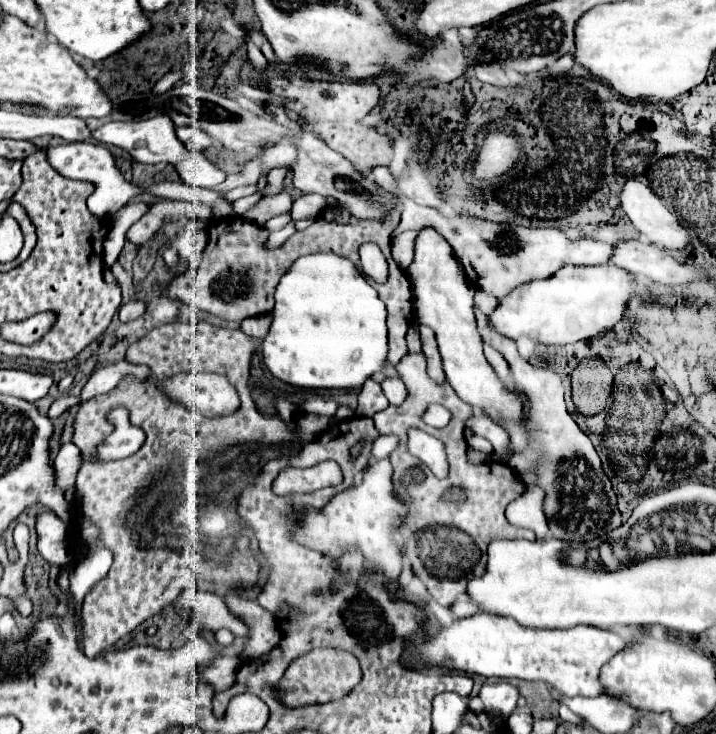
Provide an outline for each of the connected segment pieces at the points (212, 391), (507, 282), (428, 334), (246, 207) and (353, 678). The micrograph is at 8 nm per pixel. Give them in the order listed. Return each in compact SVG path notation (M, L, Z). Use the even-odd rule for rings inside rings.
M180 373L161 382L163 392L199 416L229 414L239 408L239 396L227 378L215 373Z
M401 196L399 202L403 206L403 218L397 230L393 232L393 236L403 230L417 230L419 226L435 226L435 230L439 230L449 240L449 244L457 250L465 268L465 276L471 282L475 282L483 292L495 298L503 298L509 290L513 290L515 286L527 280L547 278L565 264L593 264L591 246L583 248L585 240L573 242L559 228L515 226L507 222L491 222L465 214L447 218L435 208L415 204L407 196Z
M419 326L421 332L421 344L423 344L423 354L427 358L429 364L429 374L435 382L443 382L445 374L441 368L441 358L439 358L439 350L437 350L437 342L435 342L435 334L429 326Z
M252 194L250 196L246 196L236 200L232 206L236 216L243 216L245 212L249 211L259 200L261 199L261 195Z
M321 648L313 650L296 659L296 664L291 664L288 673L275 686L278 691L278 699L287 706L305 706L305 704L321 704L339 700L347 690L351 690L361 678L359 662L353 654L345 654L343 650L335 648Z

